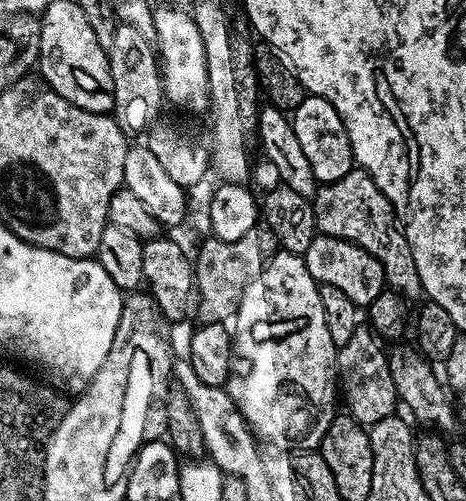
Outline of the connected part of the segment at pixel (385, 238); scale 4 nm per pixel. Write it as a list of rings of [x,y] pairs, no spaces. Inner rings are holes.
[[[353,170],[333,184],[320,184],[316,195],[311,197],[311,202],[316,215],[317,233],[344,239],[368,251],[381,263],[385,285],[391,291],[400,293],[409,301],[421,299],[422,289],[410,242],[406,242],[398,217],[386,194],[382,194],[382,190],[367,172]]]

